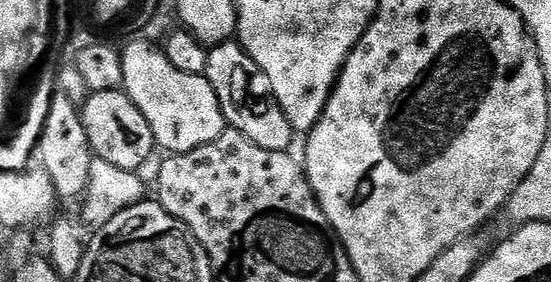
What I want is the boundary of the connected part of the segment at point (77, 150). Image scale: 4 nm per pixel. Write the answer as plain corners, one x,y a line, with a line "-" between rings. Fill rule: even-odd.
56,92
52,96
51,107
45,118
44,128
40,132
37,158
43,161
42,169
49,176
56,199
60,203
78,203
86,195
87,185
91,179
93,155
80,107
67,94

